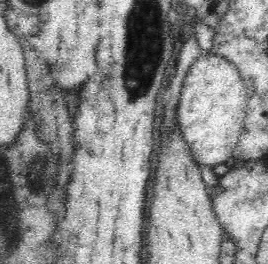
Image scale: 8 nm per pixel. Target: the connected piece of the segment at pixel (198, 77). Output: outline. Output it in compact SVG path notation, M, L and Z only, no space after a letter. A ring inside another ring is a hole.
M204 53L186 72L176 103L175 122L198 165L213 168L233 156L245 121L249 96L236 67L220 55Z

